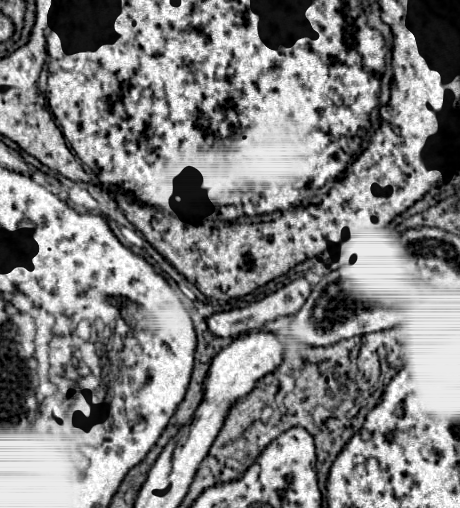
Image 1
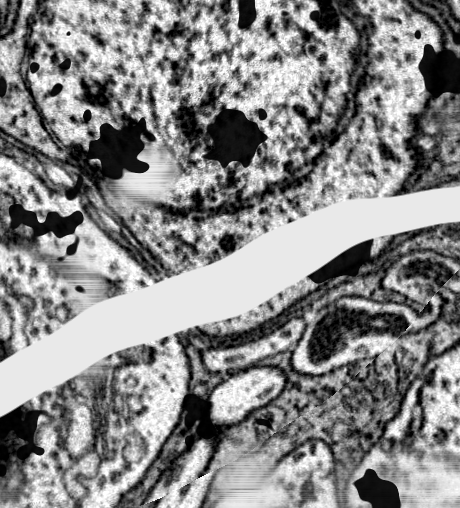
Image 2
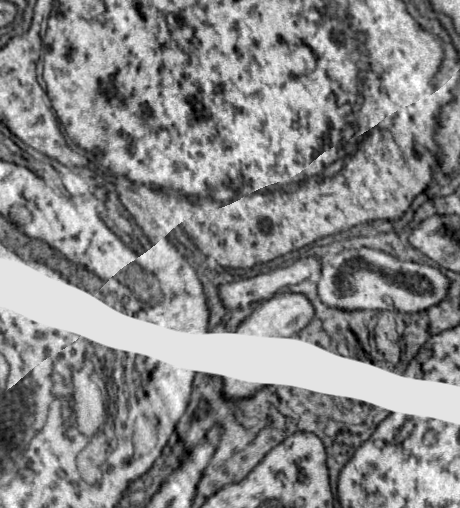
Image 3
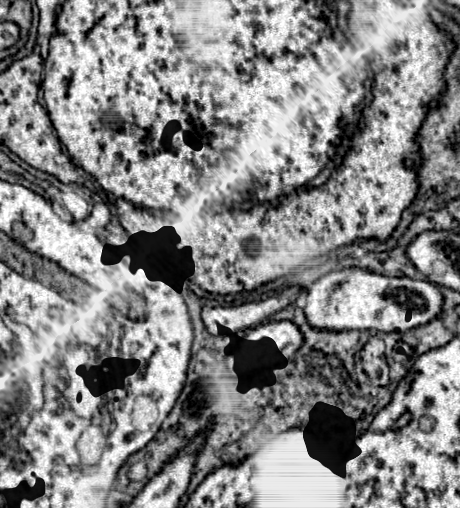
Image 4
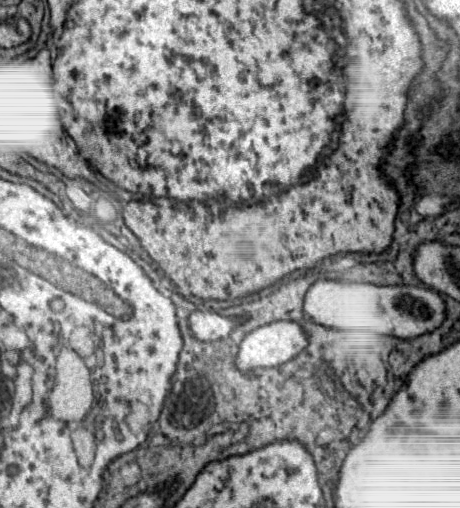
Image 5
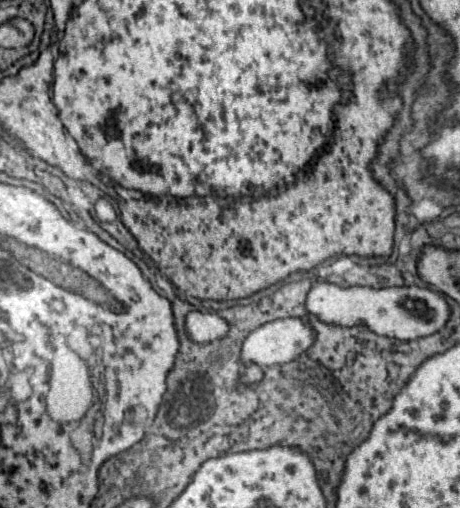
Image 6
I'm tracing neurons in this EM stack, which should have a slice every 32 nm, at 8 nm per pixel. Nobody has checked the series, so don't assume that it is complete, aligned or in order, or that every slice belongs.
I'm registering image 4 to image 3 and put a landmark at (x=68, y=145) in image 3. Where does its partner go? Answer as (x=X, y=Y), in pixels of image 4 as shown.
(x=69, y=165)

